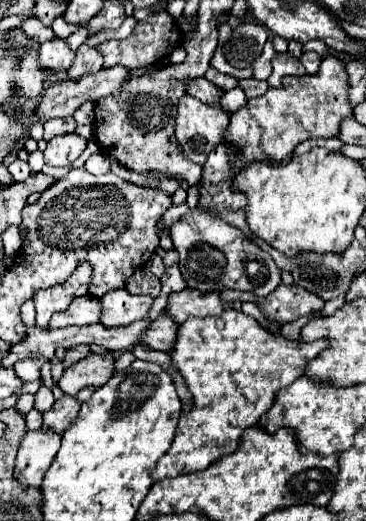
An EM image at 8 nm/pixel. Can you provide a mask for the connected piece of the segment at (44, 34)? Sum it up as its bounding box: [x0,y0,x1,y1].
[21,17,55,43]

